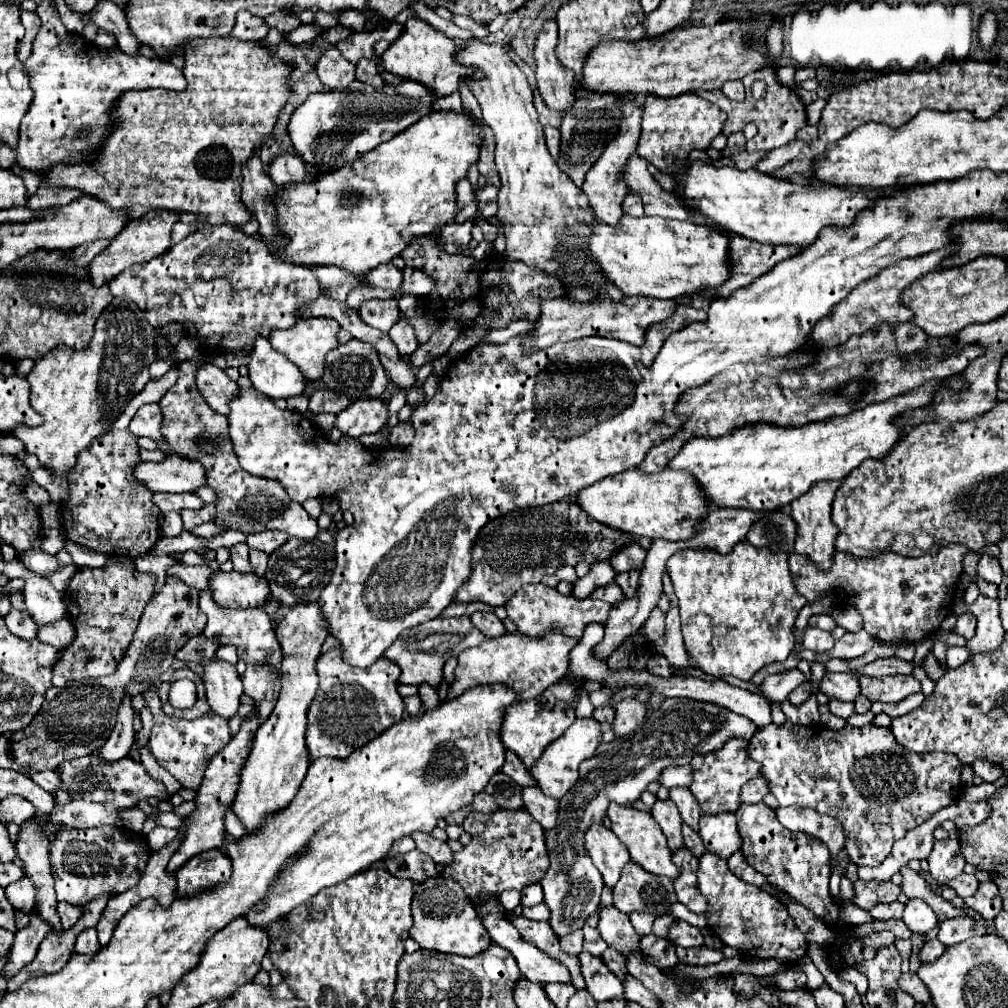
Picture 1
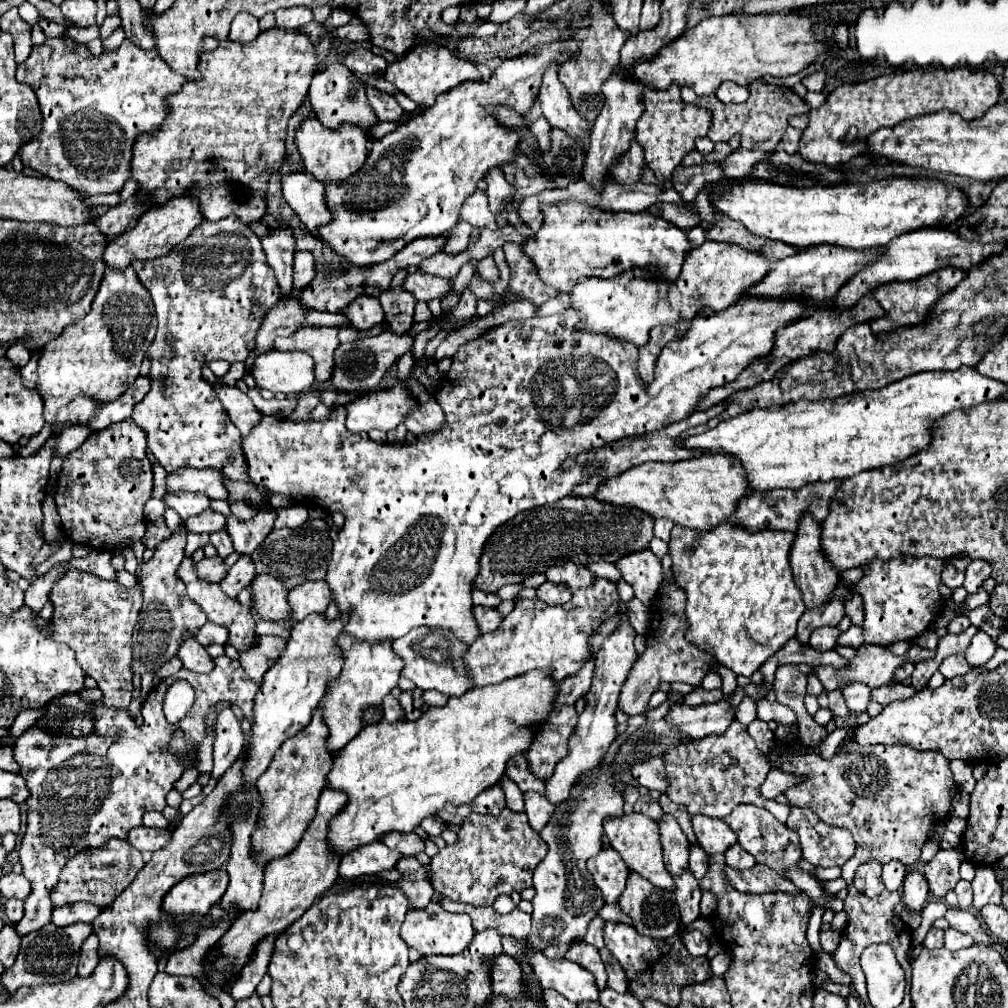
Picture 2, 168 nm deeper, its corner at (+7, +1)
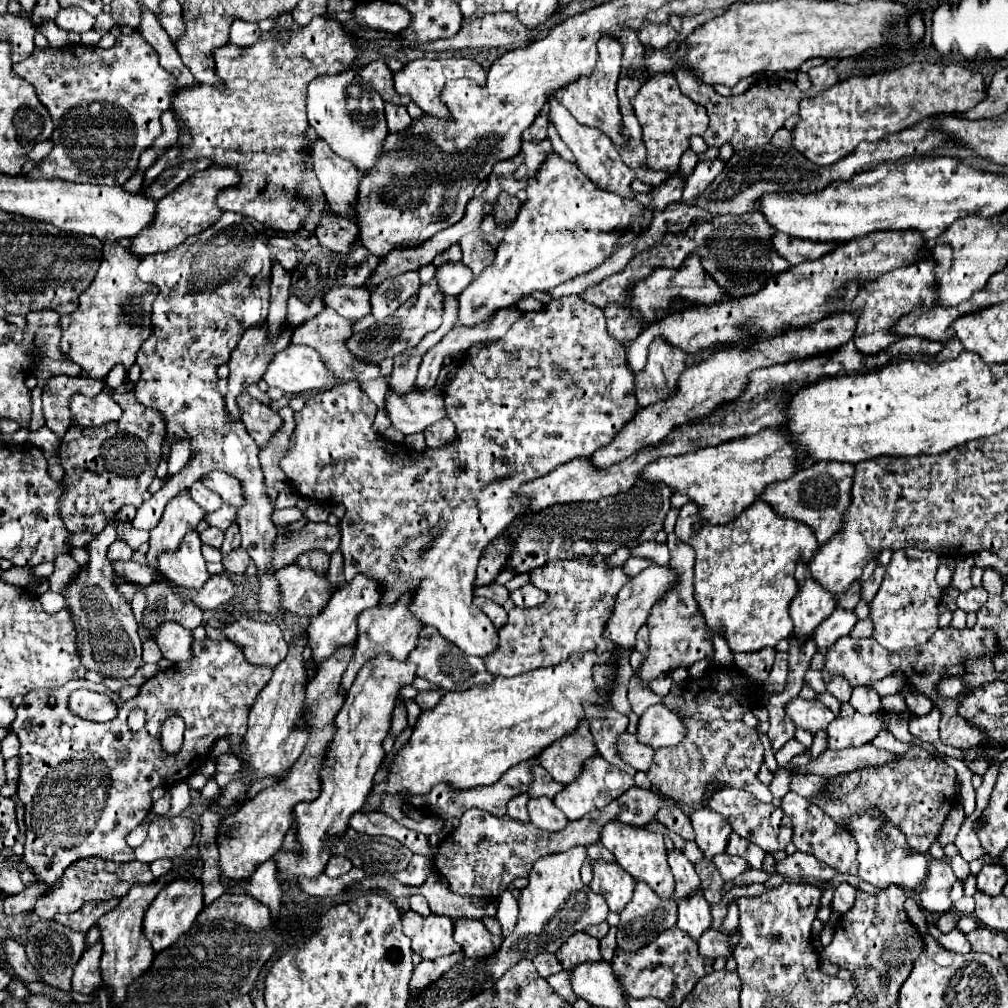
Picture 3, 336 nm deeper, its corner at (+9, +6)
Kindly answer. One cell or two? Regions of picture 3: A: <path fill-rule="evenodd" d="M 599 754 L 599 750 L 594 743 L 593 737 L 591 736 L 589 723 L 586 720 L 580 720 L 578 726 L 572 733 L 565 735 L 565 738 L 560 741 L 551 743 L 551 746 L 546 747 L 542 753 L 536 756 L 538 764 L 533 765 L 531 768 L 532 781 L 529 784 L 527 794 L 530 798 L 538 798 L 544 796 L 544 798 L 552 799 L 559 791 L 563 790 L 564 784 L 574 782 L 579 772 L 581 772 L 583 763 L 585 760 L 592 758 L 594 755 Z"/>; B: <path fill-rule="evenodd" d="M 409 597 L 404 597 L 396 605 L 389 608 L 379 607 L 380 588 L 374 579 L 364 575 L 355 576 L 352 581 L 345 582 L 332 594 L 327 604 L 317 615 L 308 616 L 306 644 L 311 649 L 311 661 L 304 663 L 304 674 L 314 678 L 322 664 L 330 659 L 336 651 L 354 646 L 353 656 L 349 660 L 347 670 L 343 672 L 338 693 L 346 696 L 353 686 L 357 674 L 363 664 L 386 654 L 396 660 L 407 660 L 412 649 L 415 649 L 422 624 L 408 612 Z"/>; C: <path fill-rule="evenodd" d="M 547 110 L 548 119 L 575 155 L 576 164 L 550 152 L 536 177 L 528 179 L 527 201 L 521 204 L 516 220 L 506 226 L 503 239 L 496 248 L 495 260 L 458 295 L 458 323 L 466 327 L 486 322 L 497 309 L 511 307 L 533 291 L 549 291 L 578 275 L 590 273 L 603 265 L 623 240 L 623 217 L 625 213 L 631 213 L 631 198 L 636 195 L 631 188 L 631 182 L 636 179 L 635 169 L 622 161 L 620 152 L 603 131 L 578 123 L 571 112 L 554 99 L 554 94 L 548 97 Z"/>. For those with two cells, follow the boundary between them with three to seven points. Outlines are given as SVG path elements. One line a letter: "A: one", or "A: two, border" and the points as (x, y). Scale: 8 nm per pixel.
A: two, border (538, 764), (556, 781), (563, 784)
B: two, border (378, 606), (363, 610), (355, 618), (357, 631), (354, 645)
C: two, border (576, 163), (576, 166), (600, 188), (605, 188), (630, 198)

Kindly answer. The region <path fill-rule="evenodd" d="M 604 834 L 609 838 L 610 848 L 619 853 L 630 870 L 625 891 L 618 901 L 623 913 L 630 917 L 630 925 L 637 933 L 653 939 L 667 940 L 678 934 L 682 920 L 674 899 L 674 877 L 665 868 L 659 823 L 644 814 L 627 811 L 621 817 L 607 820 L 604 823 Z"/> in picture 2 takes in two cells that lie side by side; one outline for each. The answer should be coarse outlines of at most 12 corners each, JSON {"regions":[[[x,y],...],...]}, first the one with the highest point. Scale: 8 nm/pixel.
{"regions":[[[627,811],[604,823],[630,873],[674,891],[659,823]],[[630,873],[618,905],[642,936],[667,940],[682,920],[674,891]]]}

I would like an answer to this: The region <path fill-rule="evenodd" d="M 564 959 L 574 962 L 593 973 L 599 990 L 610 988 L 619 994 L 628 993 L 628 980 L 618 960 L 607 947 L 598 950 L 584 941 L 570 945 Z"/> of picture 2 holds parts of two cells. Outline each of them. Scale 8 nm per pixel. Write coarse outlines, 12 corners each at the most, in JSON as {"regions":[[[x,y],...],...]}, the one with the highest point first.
{"regions":[[[584,941],[570,945],[564,959],[593,973],[599,990],[607,972],[599,950]],[[607,947],[599,950],[607,972],[607,987],[628,993],[628,980]]]}

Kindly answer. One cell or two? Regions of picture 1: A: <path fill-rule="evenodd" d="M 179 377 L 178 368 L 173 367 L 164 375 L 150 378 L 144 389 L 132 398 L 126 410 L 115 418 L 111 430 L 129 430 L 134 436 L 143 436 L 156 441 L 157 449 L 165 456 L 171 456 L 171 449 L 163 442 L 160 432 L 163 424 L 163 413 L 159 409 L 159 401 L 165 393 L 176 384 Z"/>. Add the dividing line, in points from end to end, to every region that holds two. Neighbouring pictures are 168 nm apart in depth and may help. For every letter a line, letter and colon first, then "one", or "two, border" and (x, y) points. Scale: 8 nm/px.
A: two, border (157, 405), (154, 403), (144, 404), (129, 420), (129, 429)

